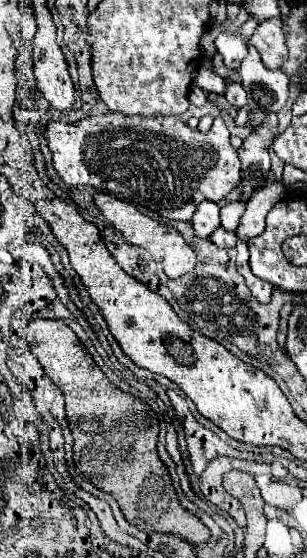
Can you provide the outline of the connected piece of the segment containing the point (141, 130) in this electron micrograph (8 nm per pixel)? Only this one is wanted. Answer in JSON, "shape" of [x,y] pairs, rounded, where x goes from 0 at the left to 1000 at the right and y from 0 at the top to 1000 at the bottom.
{"shape":[[[349,201],[329,208],[283,208],[251,222],[173,219],[147,233],[147,247],[173,276],[173,297],[212,330],[309,333],[316,341],[362,344],[401,358],[505,376],[531,391],[622,394],[648,362],[713,362],[785,326],[785,287],[746,254],[746,229],[720,211],[707,211],[687,233],[661,240],[648,233],[622,233],[583,211],[459,211]]]}

